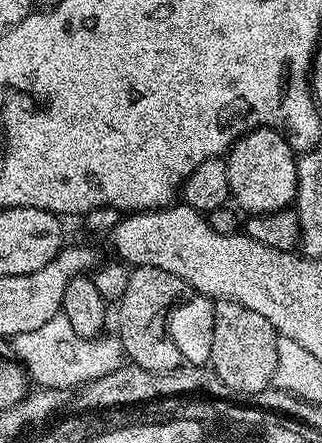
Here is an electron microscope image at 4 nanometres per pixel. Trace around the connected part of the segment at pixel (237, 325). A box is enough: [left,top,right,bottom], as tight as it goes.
[209,300,279,397]

